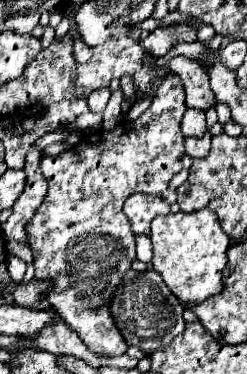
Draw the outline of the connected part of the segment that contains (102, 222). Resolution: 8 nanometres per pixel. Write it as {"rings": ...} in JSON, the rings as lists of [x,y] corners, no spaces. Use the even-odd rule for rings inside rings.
{"rings":[[[167,73],[155,93],[157,95],[153,97],[149,109],[139,115],[137,121],[119,123],[109,131],[89,135],[75,147],[59,153],[57,157],[41,157],[39,161],[41,173],[47,179],[49,189],[45,201],[27,225],[29,247],[33,251],[35,279],[53,281],[47,301],[61,315],[61,319],[81,337],[87,349],[97,353],[99,357],[121,357],[127,351],[127,345],[123,343],[123,337],[119,335],[109,315],[109,307],[105,307],[109,305],[111,295],[119,285],[119,279],[135,259],[133,231],[121,207],[125,199],[133,193],[161,195],[167,189],[171,177],[183,169],[179,161],[185,155],[183,135],[179,131],[183,111],[187,109],[183,99],[183,83],[177,75]]]}

